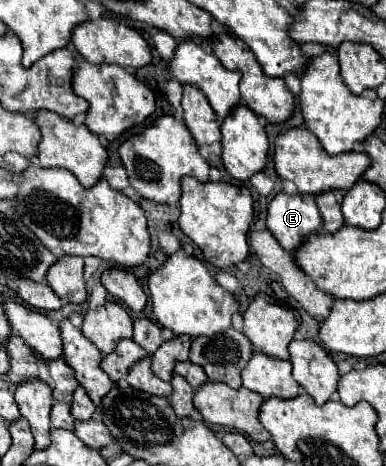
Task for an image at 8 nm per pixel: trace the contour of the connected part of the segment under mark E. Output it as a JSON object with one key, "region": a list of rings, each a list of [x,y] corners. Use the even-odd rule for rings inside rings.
{"region":[[[277,193],[269,203],[267,229],[291,257],[295,257],[295,251],[309,235],[321,229],[321,223],[313,195]]]}

